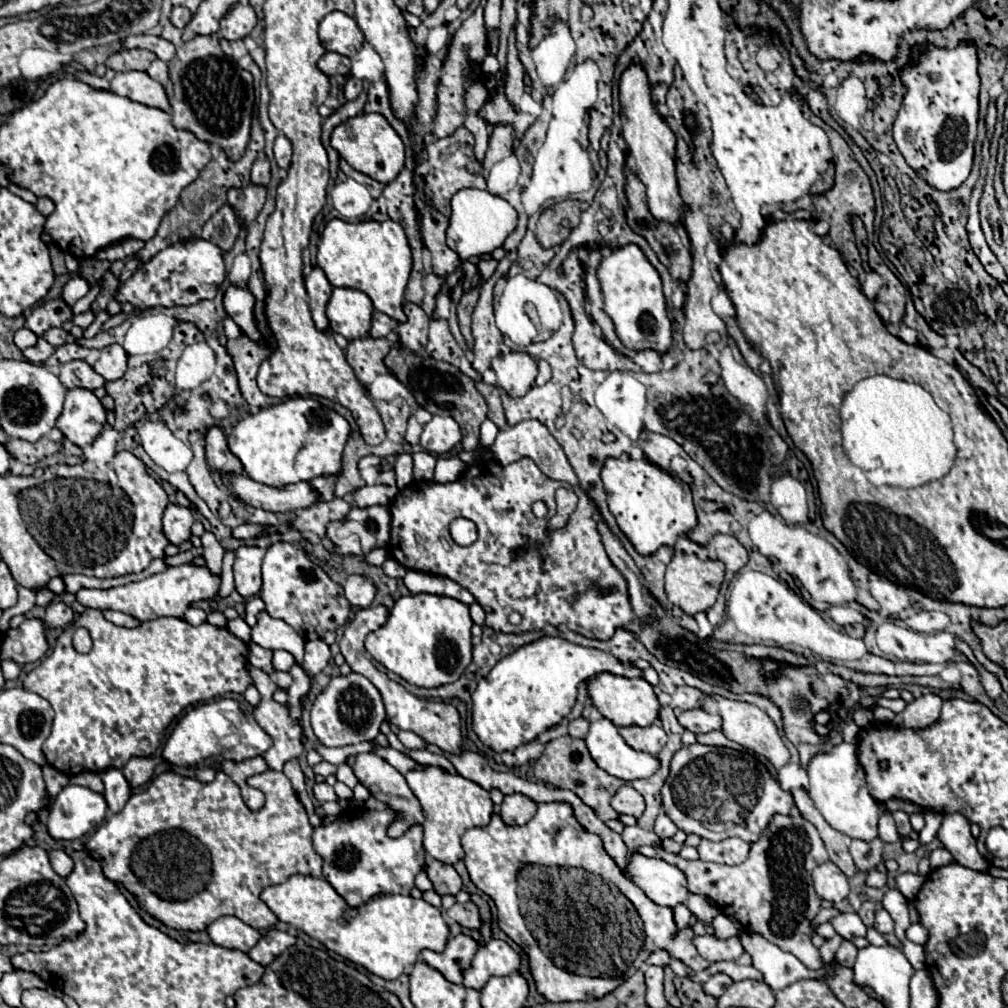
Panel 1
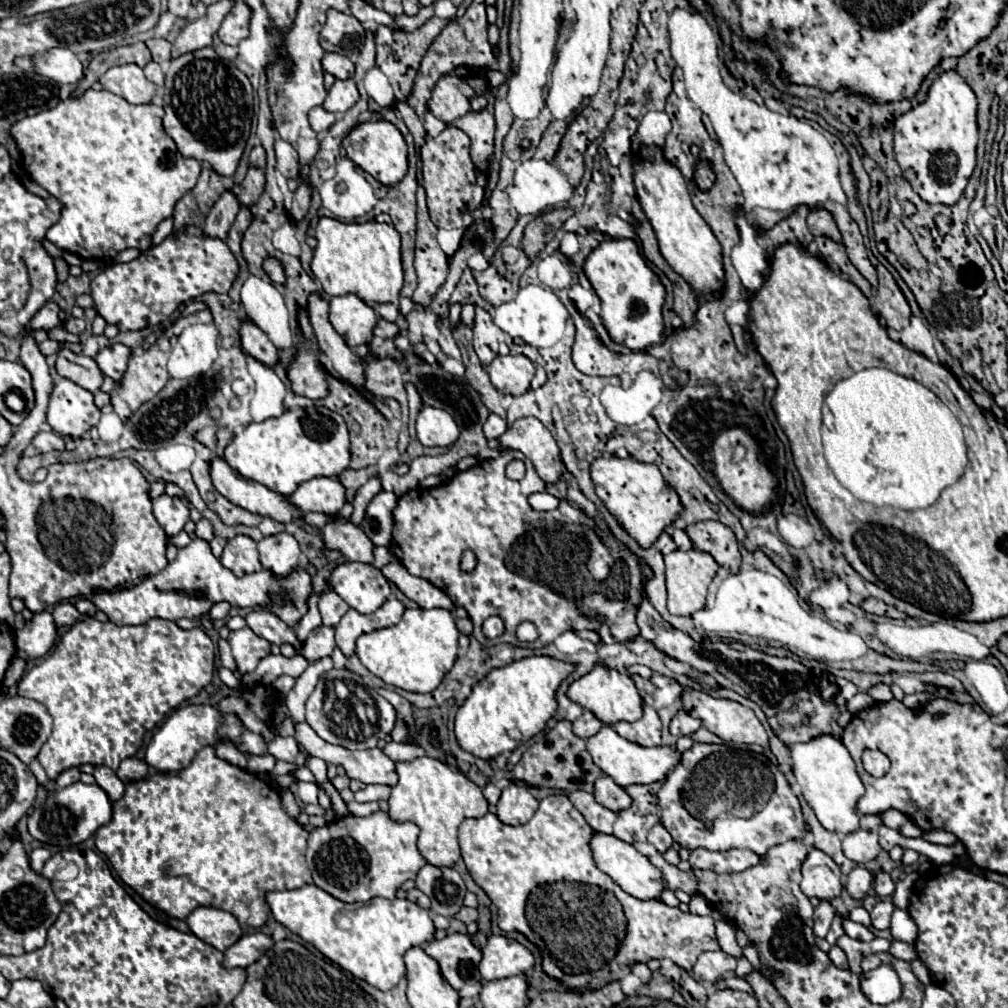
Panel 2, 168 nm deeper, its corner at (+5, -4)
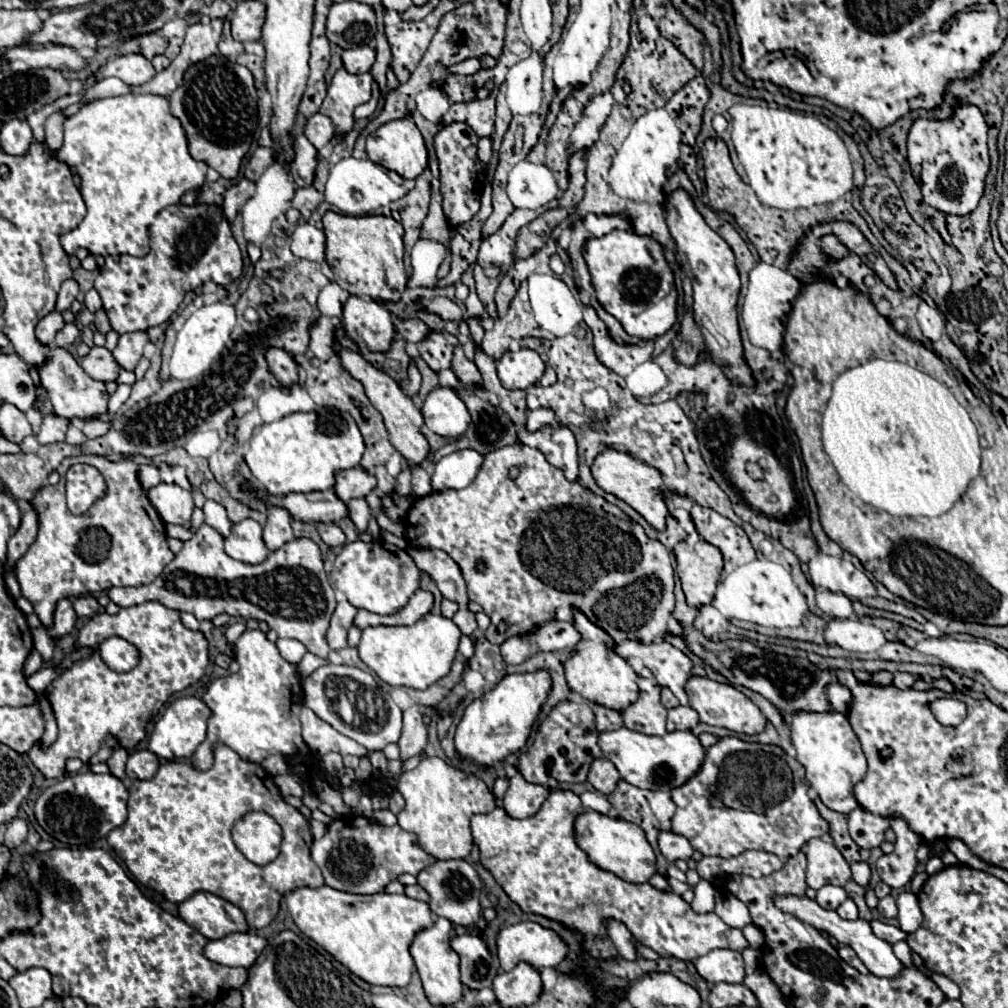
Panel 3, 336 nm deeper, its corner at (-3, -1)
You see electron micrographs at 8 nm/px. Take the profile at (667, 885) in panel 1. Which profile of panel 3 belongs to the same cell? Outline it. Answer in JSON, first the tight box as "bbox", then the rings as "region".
{"bbox":[574,811,656,883],"region":[[[584,811],[576,815],[574,821],[574,837],[580,849],[588,855],[588,859],[604,871],[618,875],[630,883],[646,883],[656,873],[656,857],[652,847],[648,845],[644,831],[630,821],[620,821],[596,811]]]}

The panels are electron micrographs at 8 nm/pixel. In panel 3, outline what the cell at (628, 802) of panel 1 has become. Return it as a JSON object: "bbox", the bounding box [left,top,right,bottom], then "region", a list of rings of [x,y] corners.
{"bbox":[588,757,620,795],"region":[[[604,757],[592,761],[590,771],[588,771],[588,783],[592,783],[596,791],[608,795],[608,793],[612,793],[616,789],[618,781],[620,781],[620,773],[612,765],[612,761],[608,761]]]}

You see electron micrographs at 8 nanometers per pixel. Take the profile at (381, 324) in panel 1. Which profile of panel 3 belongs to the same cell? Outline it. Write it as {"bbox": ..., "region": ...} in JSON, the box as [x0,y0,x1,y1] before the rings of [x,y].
{"bbox":[396,319,430,343],"region":[[[404,319],[404,321],[400,321],[400,323],[396,325],[396,331],[398,331],[406,341],[410,341],[410,343],[420,343],[420,341],[424,341],[424,339],[428,337],[428,333],[430,333],[428,325],[426,325],[424,321],[420,321],[420,319]]]}

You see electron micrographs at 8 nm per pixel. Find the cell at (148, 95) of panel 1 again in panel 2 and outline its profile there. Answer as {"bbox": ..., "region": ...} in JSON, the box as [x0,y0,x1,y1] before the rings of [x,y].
{"bbox":[100,64,156,104],"region":[[[124,64],[110,68],[100,84],[104,90],[122,96],[130,104],[150,104],[156,96],[156,86],[144,76],[142,68],[136,64]]]}

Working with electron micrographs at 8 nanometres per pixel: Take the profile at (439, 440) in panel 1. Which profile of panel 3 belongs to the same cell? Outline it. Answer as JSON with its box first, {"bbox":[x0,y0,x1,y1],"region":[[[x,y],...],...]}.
{"bbox":[422,387,470,437],"region":[[[436,387],[430,391],[422,405],[422,413],[428,429],[442,437],[460,437],[470,423],[464,401],[450,387]]]}

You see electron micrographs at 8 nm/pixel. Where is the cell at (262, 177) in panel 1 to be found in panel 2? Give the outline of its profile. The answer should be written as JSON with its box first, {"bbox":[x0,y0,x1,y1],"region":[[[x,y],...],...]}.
{"bbox":[250,146,266,168],"region":[[[256,146],[250,152],[250,166],[254,166],[254,168],[266,168],[266,154],[264,154],[262,146]]]}

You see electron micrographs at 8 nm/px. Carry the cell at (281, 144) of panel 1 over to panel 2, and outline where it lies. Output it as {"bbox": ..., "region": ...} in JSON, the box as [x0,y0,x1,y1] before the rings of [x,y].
{"bbox":[274,138,300,178],"region":[[[278,138],[274,142],[274,150],[276,150],[276,168],[286,176],[286,178],[296,178],[300,168],[298,168],[298,154],[292,148],[292,144],[288,144],[286,140]]]}

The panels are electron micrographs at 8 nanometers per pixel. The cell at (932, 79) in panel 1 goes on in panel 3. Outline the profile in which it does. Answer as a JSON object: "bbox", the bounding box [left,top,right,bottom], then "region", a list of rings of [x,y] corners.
{"bbox":[908,103,990,215],"region":[[[960,103],[948,121],[914,121],[908,133],[908,161],[922,189],[924,201],[948,215],[968,215],[984,195],[984,179],[990,169],[986,147],[986,121],[974,105]]]}

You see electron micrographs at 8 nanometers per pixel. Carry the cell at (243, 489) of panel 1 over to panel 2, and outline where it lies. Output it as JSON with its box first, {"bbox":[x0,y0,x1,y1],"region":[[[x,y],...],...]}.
{"bbox":[288,478,344,514],"region":[[[314,478],[288,496],[288,502],[302,512],[324,512],[338,514],[344,506],[344,488],[338,478]]]}

